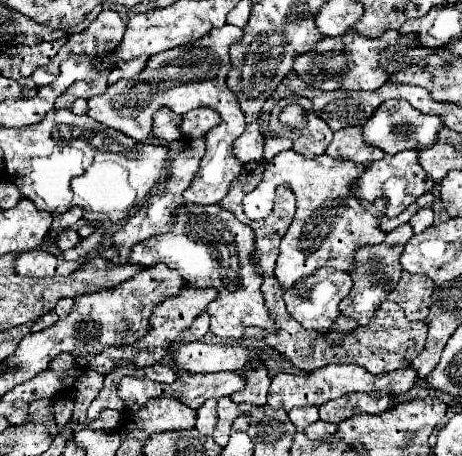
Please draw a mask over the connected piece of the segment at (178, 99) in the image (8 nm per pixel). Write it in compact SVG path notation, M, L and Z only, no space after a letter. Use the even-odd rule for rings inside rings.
M225 24L221 30L219 28L217 30L211 30L211 34L207 34L199 42L193 42L193 46L187 44L187 46L173 48L169 52L155 54L151 58L151 72L149 72L149 74L153 74L153 78L143 78L145 72L141 72L141 76L137 76L135 82L133 82L133 78L131 80L119 80L115 84L111 84L105 94L95 96L95 98L89 100L89 112L87 114L93 120L101 122L103 126L115 128L115 130L119 130L119 132L123 132L123 134L127 134L127 136L131 136L131 138L135 138L139 142L147 140L149 126L151 126L151 116L161 106L173 108L173 112L177 112L177 114L185 114L185 112L189 112L193 108L211 108L211 110L217 110L221 114L221 124L205 134L205 148L207 148L207 152L201 158L201 166L199 166L199 172L197 172L193 184L185 190L185 196L183 196L185 198L185 204L219 204L227 196L227 190L229 190L233 178L241 172L243 162L237 162L237 158L233 158L233 142L245 130L245 118L241 114L241 108L237 106L237 96L225 84L227 72L231 70L229 46L235 44L241 36L243 36L243 30L241 28Z

